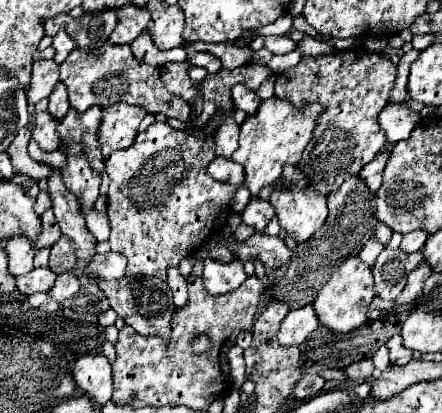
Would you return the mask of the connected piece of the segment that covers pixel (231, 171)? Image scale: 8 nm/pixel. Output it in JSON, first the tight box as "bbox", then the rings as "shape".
{"bbox":[206,157,244,187],"shape":[[[216,157],[208,165],[206,171],[210,173],[210,177],[214,177],[214,179],[218,179],[222,183],[230,183],[230,185],[236,185],[236,187],[244,185],[244,169],[242,169],[242,165],[230,161],[230,159]]]}

